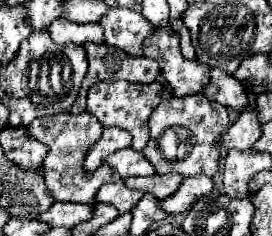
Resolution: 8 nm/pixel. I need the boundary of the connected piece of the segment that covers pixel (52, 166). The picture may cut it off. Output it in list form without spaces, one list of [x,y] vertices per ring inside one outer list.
[[[86,111],[80,115],[58,113],[52,117],[40,117],[40,119],[32,121],[32,125],[28,125],[28,129],[30,129],[32,137],[36,137],[38,141],[42,141],[44,145],[50,147],[48,159],[44,157],[44,181],[46,181],[46,189],[52,193],[52,197],[56,201],[92,203],[100,185],[120,179],[120,175],[112,167],[106,167],[106,165],[98,167],[92,173],[82,169],[84,151],[88,151],[90,145],[96,139],[100,139],[100,133],[104,131],[104,127],[96,121],[94,115],[88,115]]]

